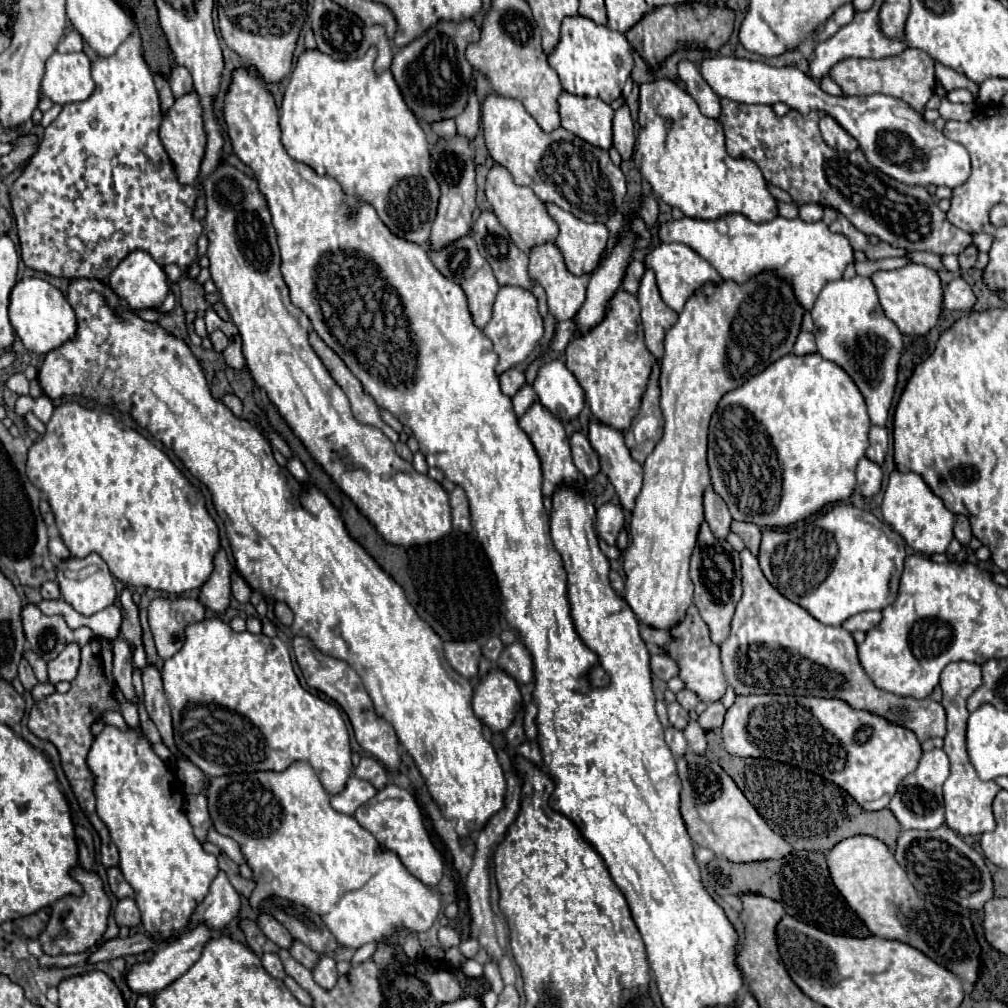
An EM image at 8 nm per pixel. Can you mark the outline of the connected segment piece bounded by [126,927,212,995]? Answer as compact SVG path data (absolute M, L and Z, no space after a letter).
M198 927L198 931L190 931L190 935L182 935L182 939L176 939L174 943L166 943L166 947L160 947L156 951L152 961L134 965L130 969L130 973L126 975L130 989L136 993L146 993L146 995L154 995L154 993L162 991L170 983L174 983L180 975L184 975L200 959L202 949L206 947L206 943L210 939L212 939L212 931L206 931L206 927Z

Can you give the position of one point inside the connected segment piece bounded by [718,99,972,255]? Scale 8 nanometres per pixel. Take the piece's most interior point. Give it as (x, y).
(790, 152)

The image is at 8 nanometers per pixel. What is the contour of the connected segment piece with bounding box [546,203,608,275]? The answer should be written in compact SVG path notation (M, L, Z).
M548 203L546 209L560 227L554 243L562 251L568 271L574 275L592 271L606 249L606 241L608 241L606 225L586 223L552 203Z

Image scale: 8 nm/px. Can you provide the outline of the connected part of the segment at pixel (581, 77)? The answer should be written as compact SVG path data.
M582 15L566 17L562 21L560 41L548 55L548 63L558 73L564 91L582 97L600 97L606 103L612 103L622 95L622 87L634 69L632 47L626 35Z

